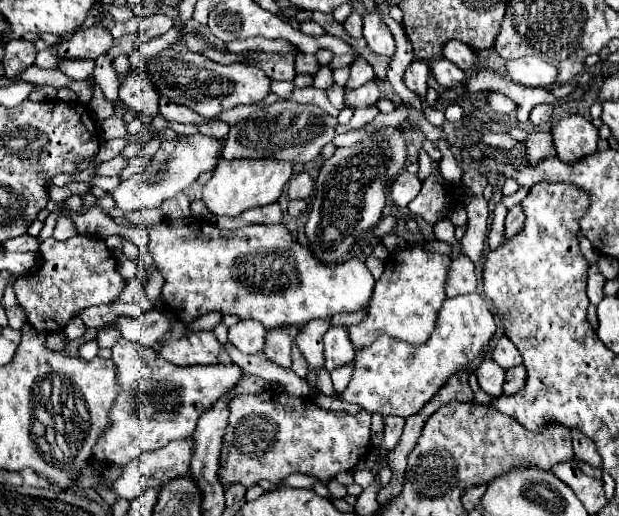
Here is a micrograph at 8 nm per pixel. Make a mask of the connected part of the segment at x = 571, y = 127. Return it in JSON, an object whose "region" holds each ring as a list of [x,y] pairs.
{"region":[[[577,113],[565,115],[551,129],[551,133],[553,133],[553,147],[557,151],[557,157],[567,163],[573,163],[597,151],[599,133],[595,125],[587,121],[583,115]]]}

